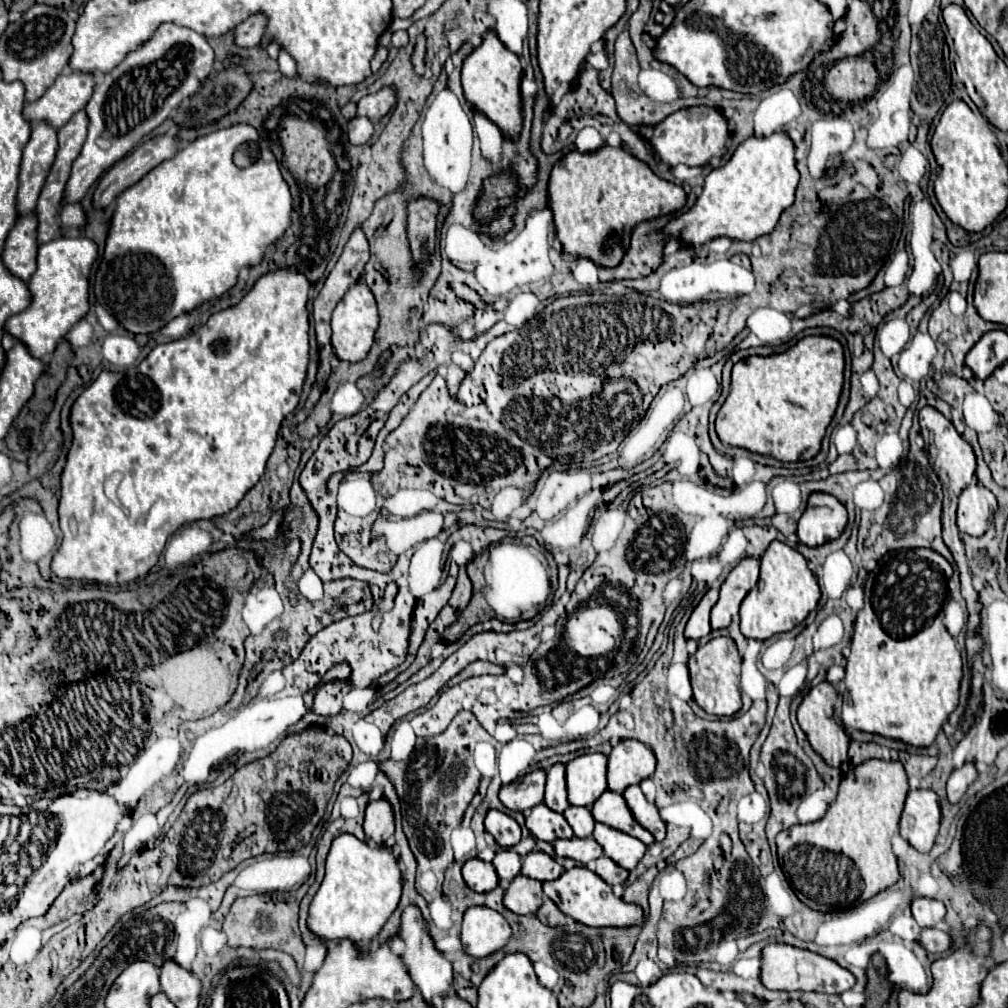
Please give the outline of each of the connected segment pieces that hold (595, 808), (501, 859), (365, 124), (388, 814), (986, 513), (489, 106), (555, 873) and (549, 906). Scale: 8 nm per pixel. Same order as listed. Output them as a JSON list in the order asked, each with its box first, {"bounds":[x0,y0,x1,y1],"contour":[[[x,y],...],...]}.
[{"bounds":[592,791,654,845],"contour":[[[604,791],[600,795],[600,799],[594,801],[592,805],[592,817],[604,825],[610,825],[614,829],[620,829],[636,839],[640,839],[642,843],[650,845],[654,843],[654,837],[650,835],[650,831],[646,831],[630,813],[626,799],[620,793],[614,791]]]},{"bounds":[492,849,520,881],"contour":[[[502,849],[496,853],[492,865],[496,867],[496,873],[500,879],[506,879],[510,881],[512,877],[516,877],[520,873],[520,855],[512,849]]]},{"bounds":[348,117,374,145],"contour":[[[354,117],[348,123],[348,141],[352,145],[364,145],[374,135],[374,123],[366,117]]]},{"bounds":[364,797,394,845],"contour":[[[384,797],[368,803],[364,817],[364,831],[376,845],[378,843],[390,845],[388,841],[392,841],[390,837],[394,835],[394,811]]]},{"bounds":[958,483,998,535],"contour":[[[970,483],[958,499],[958,529],[968,535],[984,535],[992,525],[994,511],[998,509],[996,497],[984,485]]]},{"bounds":[462,33,522,141],"contour":[[[488,33],[482,45],[476,47],[462,65],[462,87],[466,101],[472,105],[472,109],[484,113],[512,141],[516,141],[522,131],[520,79],[522,67],[518,55],[508,51],[494,33]]]},{"bounds":[522,851,564,881],"contour":[[[532,851],[522,859],[522,875],[538,879],[538,881],[550,881],[558,879],[562,875],[564,867],[544,851]]]},{"bounds":[536,899,566,927],"contour":[[[546,899],[542,903],[542,907],[536,911],[536,917],[544,923],[544,925],[550,925],[550,927],[556,927],[556,925],[564,925],[566,919],[564,919],[564,913],[556,907],[554,901]]]}]

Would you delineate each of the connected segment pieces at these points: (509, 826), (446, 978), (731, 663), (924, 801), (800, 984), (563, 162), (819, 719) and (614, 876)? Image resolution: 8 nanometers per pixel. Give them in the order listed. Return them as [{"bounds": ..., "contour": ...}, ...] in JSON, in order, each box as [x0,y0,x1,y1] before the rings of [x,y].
[{"bounds":[486,809,520,847],"contour":[[[490,809],[486,815],[486,831],[494,835],[494,839],[502,845],[502,847],[512,847],[520,841],[520,825],[516,823],[516,819],[512,819],[510,815],[498,811],[498,809]]]},{"bounds":[398,905,452,1001],"contour":[[[408,905],[404,911],[402,911],[402,917],[400,917],[400,933],[398,933],[404,943],[406,943],[406,951],[402,955],[402,961],[406,963],[408,967],[408,973],[414,981],[414,985],[420,989],[422,997],[426,1001],[432,1001],[432,997],[444,997],[452,991],[452,965],[450,961],[436,949],[428,929],[426,929],[426,923],[424,923],[424,917],[420,913],[420,909],[416,905]]]},{"bounds":[690,637,742,717],"contour":[[[716,637],[710,639],[706,645],[700,645],[698,651],[690,657],[690,681],[694,689],[694,701],[712,715],[730,717],[742,707],[740,699],[740,655],[732,637]]]},{"bounds":[900,789,940,853],"contour":[[[914,789],[908,793],[900,819],[900,835],[918,851],[928,853],[940,827],[940,803],[932,789]]]},{"bounds":[760,943,854,993],"contour":[[[768,943],[762,949],[762,965],[760,965],[760,981],[766,989],[778,991],[816,991],[816,993],[842,993],[854,985],[854,975],[840,967],[836,961],[826,959],[818,953],[798,949],[784,943]]]},{"bounds":[548,145,686,267],"contour":[[[602,145],[592,153],[570,151],[554,165],[548,183],[548,205],[566,253],[592,259],[602,267],[614,267],[630,243],[632,227],[644,219],[682,209],[686,193],[680,185],[660,179],[626,147]]]},{"bounds":[798,681,854,767],"contour":[[[822,681],[818,683],[814,689],[810,689],[810,693],[802,699],[800,707],[798,707],[798,723],[804,729],[810,745],[814,747],[816,753],[820,753],[824,757],[824,761],[832,767],[840,767],[842,761],[846,761],[846,751],[850,741],[854,739],[846,729],[841,721],[836,722],[834,719],[834,712],[836,706],[839,706],[840,700],[838,689],[830,683],[830,681]]]},{"bounds":[594,855,628,885],"contour":[[[602,855],[594,861],[594,871],[608,883],[608,885],[622,885],[628,879],[628,871],[622,869],[618,863],[614,863],[610,857]]]}]

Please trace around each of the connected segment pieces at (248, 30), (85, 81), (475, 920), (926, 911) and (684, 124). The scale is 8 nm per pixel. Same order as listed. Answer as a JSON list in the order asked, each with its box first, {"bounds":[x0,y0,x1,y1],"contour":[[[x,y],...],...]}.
[{"bounds":[236,11,268,47],"contour":[[[264,11],[252,13],[248,19],[244,19],[236,27],[236,43],[240,47],[254,47],[264,37],[266,25],[268,25],[268,17],[266,17]]]},{"bounds":[22,73,94,127],"contour":[[[62,73],[58,79],[44,91],[44,95],[28,103],[22,111],[24,119],[44,121],[52,127],[62,127],[70,121],[76,111],[82,111],[92,95],[94,77],[86,73]]]},{"bounds":[462,905,512,957],"contour":[[[474,905],[462,921],[462,947],[472,957],[486,957],[506,945],[512,931],[508,921],[494,909]]]},{"bounds":[912,897,944,927],"contour":[[[916,897],[912,899],[912,915],[920,927],[934,927],[944,919],[944,903],[936,899],[926,899],[926,897]]]},{"bounds":[650,105,730,167],"contour":[[[696,105],[696,107],[680,109],[676,113],[668,115],[664,121],[660,121],[654,127],[650,145],[654,147],[654,151],[658,153],[662,163],[666,163],[670,167],[676,167],[678,163],[708,165],[712,157],[722,157],[726,153],[728,139],[730,139],[728,121],[720,113],[720,109]]]}]

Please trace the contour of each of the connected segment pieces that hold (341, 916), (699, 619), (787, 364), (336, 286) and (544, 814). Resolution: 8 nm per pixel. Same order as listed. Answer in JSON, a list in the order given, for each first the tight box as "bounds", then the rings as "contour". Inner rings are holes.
[{"bounds":[308,835,402,951],"contour":[[[352,835],[336,837],[326,859],[326,877],[310,903],[308,927],[328,941],[352,939],[362,951],[366,951],[372,937],[380,933],[386,919],[398,907],[400,893],[402,873],[392,847],[370,847]]]},{"bounds":[684,589,718,641],"contour":[[[710,589],[702,597],[702,601],[698,603],[698,607],[694,609],[694,613],[688,619],[688,625],[686,625],[686,631],[684,631],[686,639],[700,641],[700,639],[708,637],[708,633],[712,631],[712,627],[710,627],[710,611],[716,605],[716,601],[718,601],[718,589]]]},{"bounds":[716,335,844,461],"contour":[[[806,335],[794,347],[774,355],[750,355],[732,369],[730,395],[716,417],[716,433],[722,443],[744,447],[780,461],[812,459],[820,451],[820,441],[830,425],[844,385],[844,349],[838,339],[826,335]]]},{"bounds":[314,229,368,347],"contour":[[[356,229],[344,247],[338,263],[330,271],[320,295],[314,301],[314,321],[316,321],[316,341],[320,347],[330,343],[330,315],[336,303],[344,297],[352,283],[358,281],[364,265],[368,261],[368,243],[360,229]]]},{"bounds":[526,803,574,843],"contour":[[[540,803],[528,811],[526,827],[530,829],[530,833],[536,839],[550,841],[550,843],[556,839],[570,839],[574,835],[572,827],[564,819],[564,815],[548,809],[544,803]]]}]

